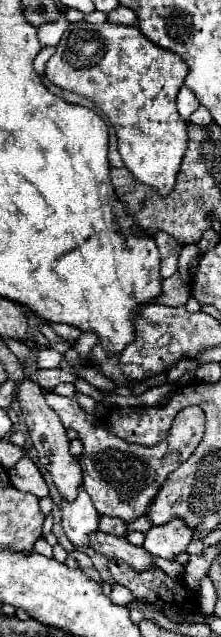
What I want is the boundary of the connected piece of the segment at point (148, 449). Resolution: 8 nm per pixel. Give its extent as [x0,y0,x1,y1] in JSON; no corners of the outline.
[46,392,204,524]

